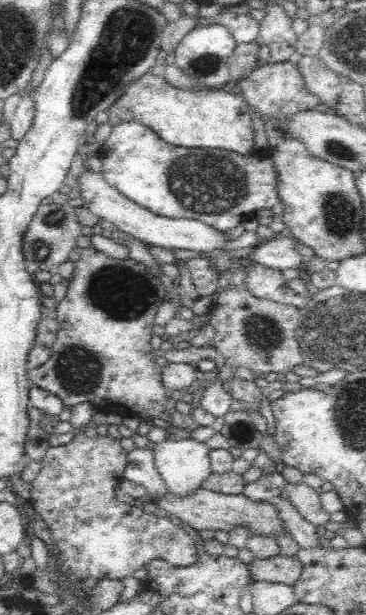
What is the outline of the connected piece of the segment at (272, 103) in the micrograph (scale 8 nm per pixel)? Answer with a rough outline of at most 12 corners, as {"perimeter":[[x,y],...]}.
{"perimeter":[[261,65],[242,80],[242,95],[266,121],[280,123],[321,99],[298,65]]}

